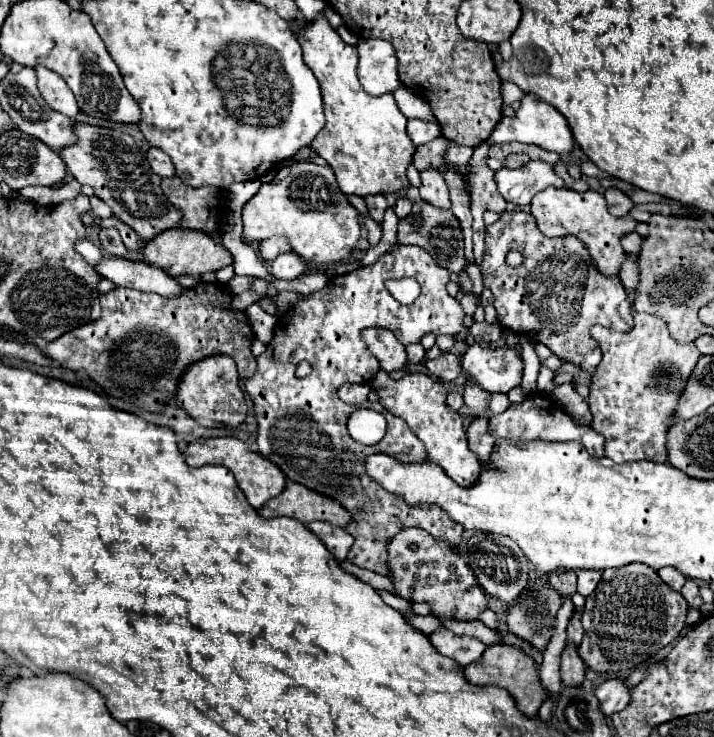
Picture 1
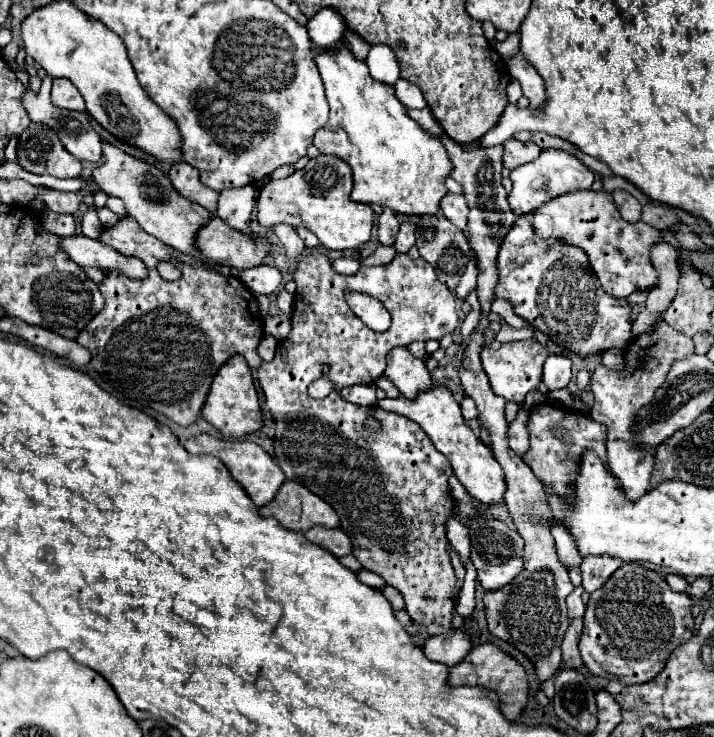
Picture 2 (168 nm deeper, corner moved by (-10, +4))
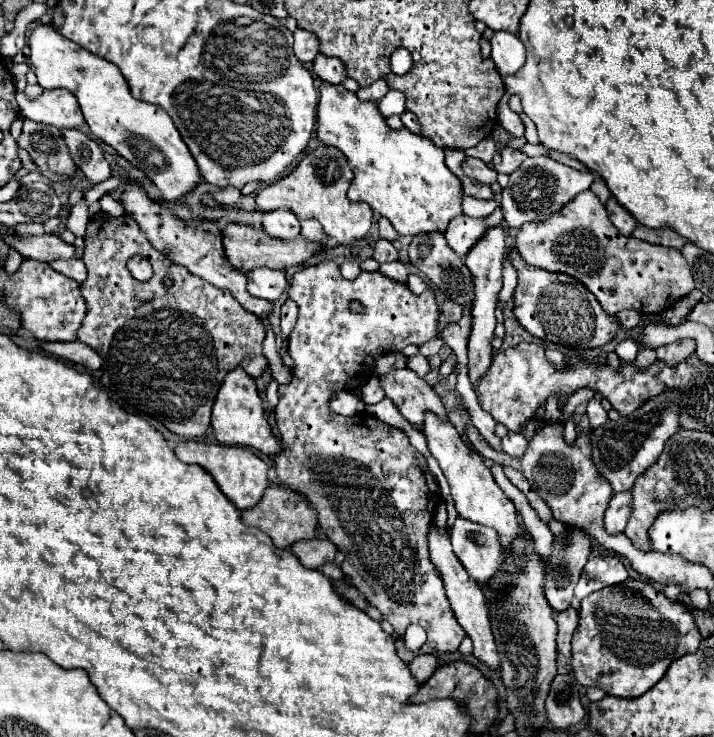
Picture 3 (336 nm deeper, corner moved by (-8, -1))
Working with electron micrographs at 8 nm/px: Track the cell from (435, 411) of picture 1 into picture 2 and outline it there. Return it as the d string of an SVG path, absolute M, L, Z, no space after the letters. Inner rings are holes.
M434 387L432 391L424 391L414 401L404 399L404 397L382 399L382 401L378 401L378 407L386 409L386 411L396 411L398 415L404 415L404 417L412 419L414 423L418 423L422 427L422 431L430 437L434 447L440 449L442 455L446 455L446 459L452 465L454 475L464 485L464 489L474 499L478 499L482 505L498 505L504 501L506 481L504 481L500 463L494 459L492 451L464 423L460 405L454 401L452 393L446 387Z

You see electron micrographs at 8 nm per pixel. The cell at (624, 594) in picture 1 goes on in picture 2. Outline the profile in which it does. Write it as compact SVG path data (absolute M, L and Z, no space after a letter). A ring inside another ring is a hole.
M624 563L620 571L616 571L612 579L608 579L608 583L604 583L604 587L590 595L584 615L584 631L578 645L580 657L592 675L616 677L624 685L646 683L664 669L670 651L692 637L694 617L690 613L690 607L692 597L688 593L674 593L672 589L668 589L664 577L650 569L644 569L640 563Z

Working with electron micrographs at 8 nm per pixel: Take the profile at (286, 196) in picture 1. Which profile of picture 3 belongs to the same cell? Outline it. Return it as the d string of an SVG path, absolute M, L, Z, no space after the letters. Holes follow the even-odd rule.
M318 146L308 152L302 162L286 178L276 180L274 184L262 188L256 194L258 210L272 212L278 208L292 210L298 220L318 220L328 238L336 244L354 244L362 240L372 226L372 208L362 202L350 202L346 192L352 182L352 170L342 152L330 146Z

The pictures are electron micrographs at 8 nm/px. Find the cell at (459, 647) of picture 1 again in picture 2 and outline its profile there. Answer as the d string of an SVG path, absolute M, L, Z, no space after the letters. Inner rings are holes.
M450 631L446 635L436 635L430 637L424 645L424 655L430 661L444 663L452 667L454 663L460 663L472 649L472 639L464 631Z

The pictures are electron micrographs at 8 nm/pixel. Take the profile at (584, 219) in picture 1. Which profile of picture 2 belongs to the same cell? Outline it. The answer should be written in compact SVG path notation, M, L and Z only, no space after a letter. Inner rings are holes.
M586 189L560 195L544 203L534 213L532 227L540 237L554 237L568 245L580 247L588 255L590 267L598 275L602 289L616 299L628 297L634 291L648 291L656 287L658 275L650 261L650 247L664 241L660 231L642 221L636 225L626 223L606 191Z

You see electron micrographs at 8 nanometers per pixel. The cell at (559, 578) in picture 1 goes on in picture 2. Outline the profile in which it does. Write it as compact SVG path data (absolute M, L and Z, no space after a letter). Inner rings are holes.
M552 523L552 537L556 539L556 551L560 561L570 567L570 565L578 565L580 563L580 553L576 551L576 543L572 543L572 537L568 535L568 531L564 531L562 523Z

